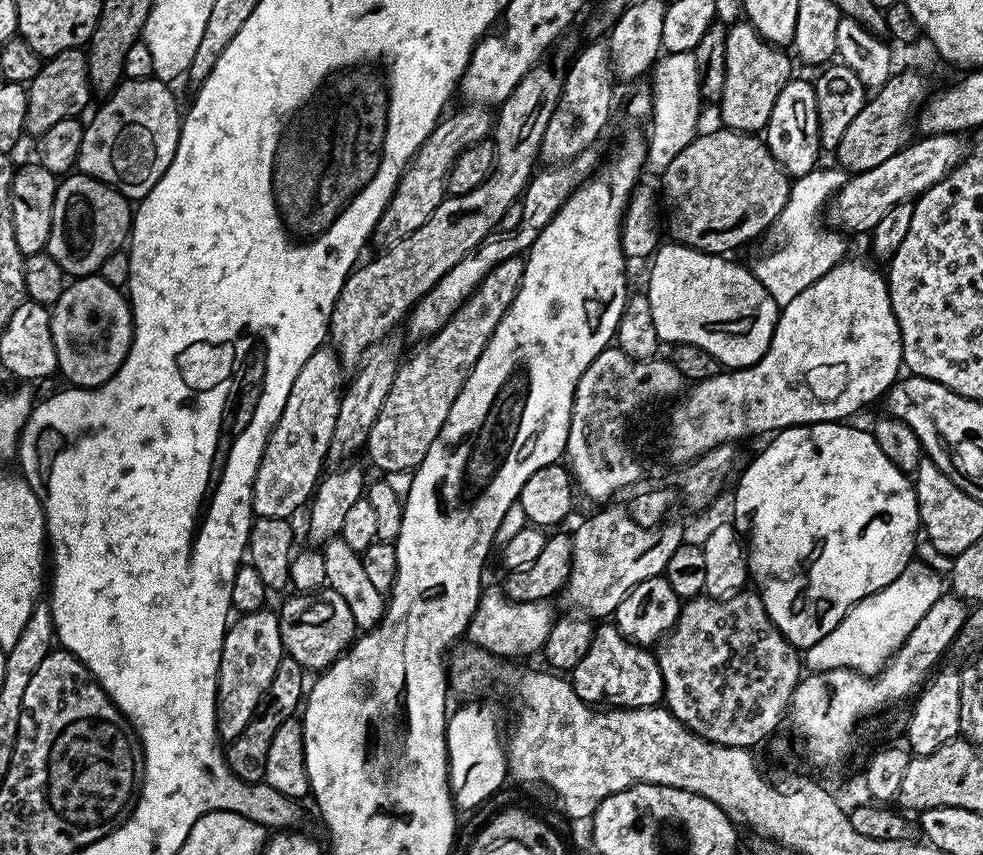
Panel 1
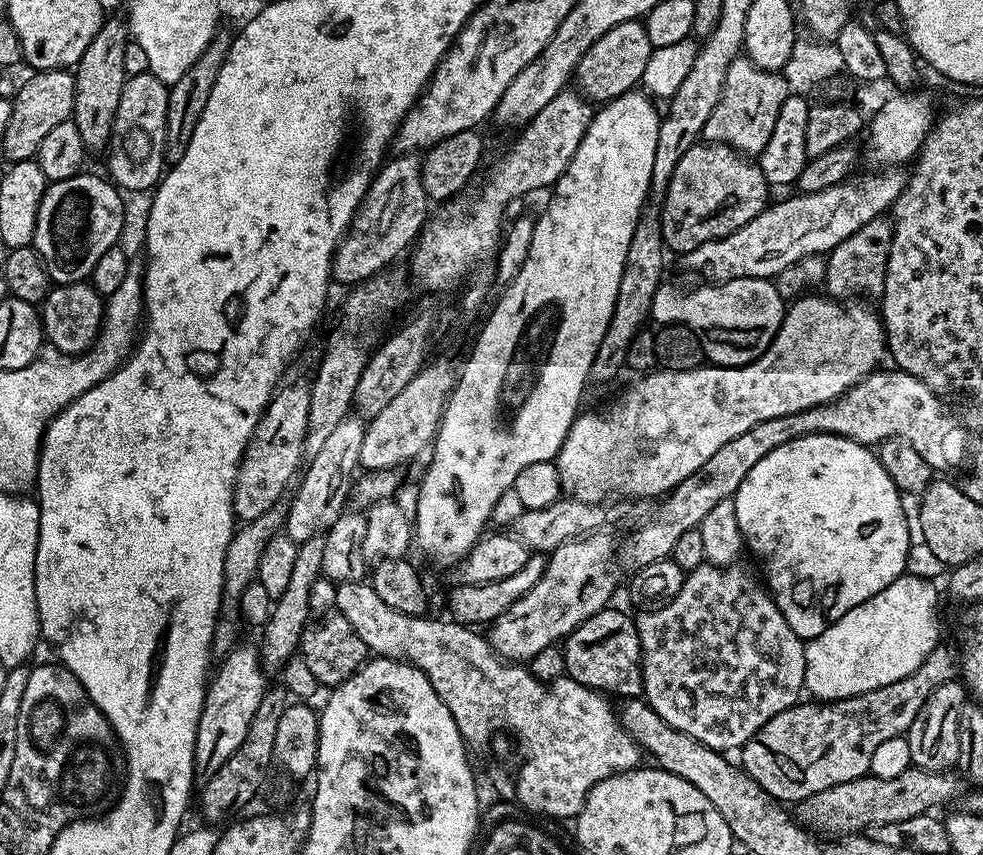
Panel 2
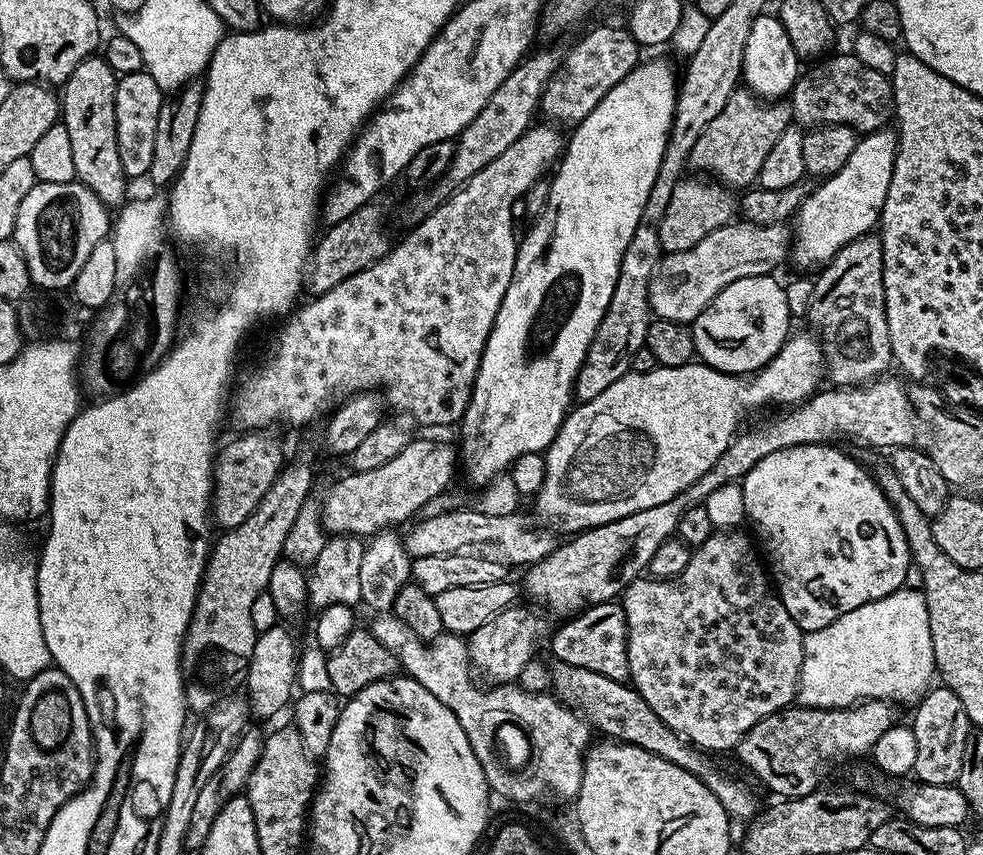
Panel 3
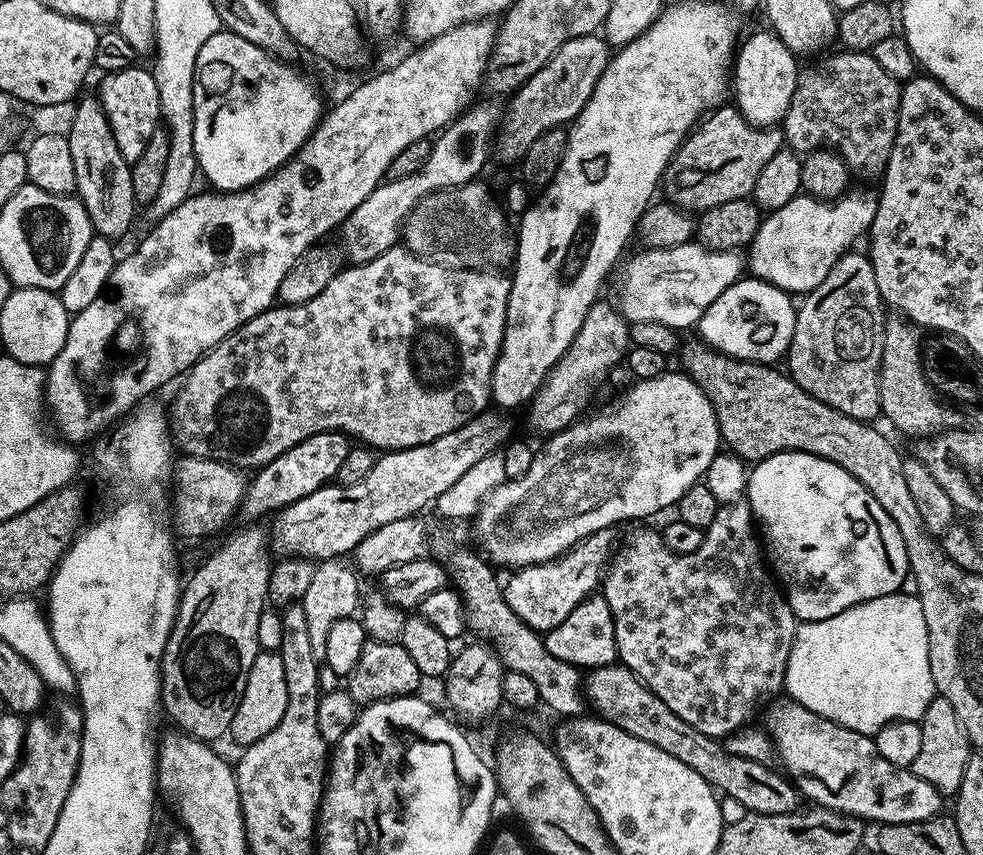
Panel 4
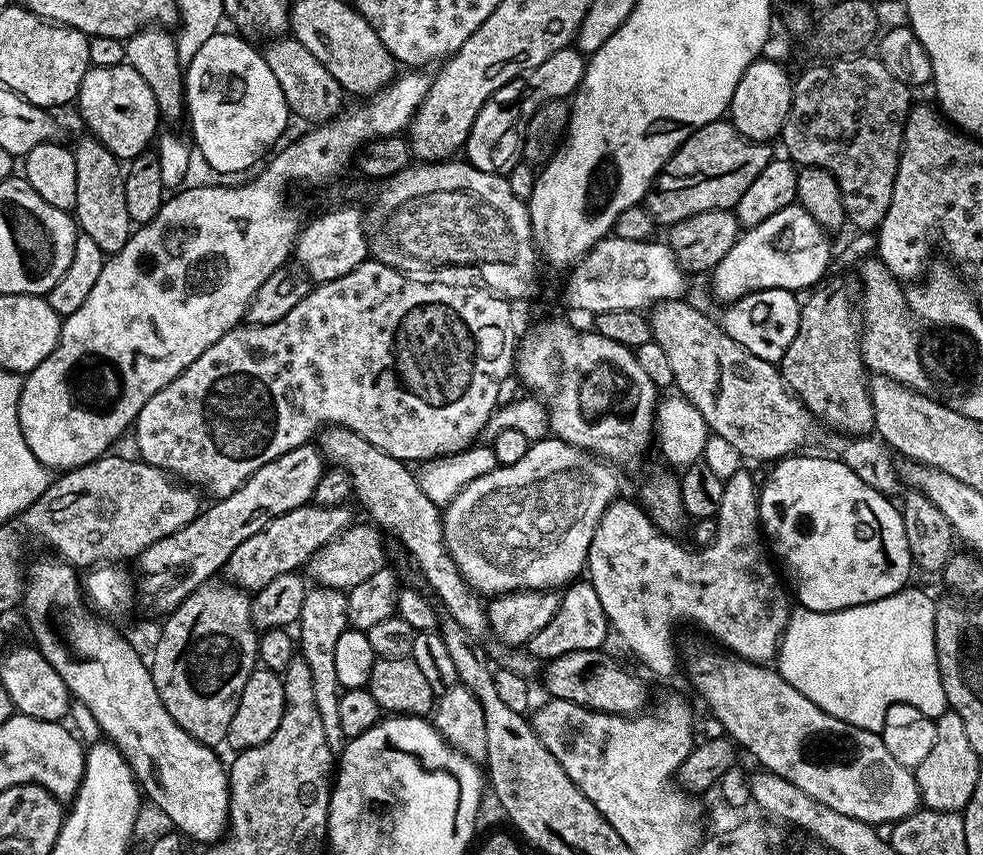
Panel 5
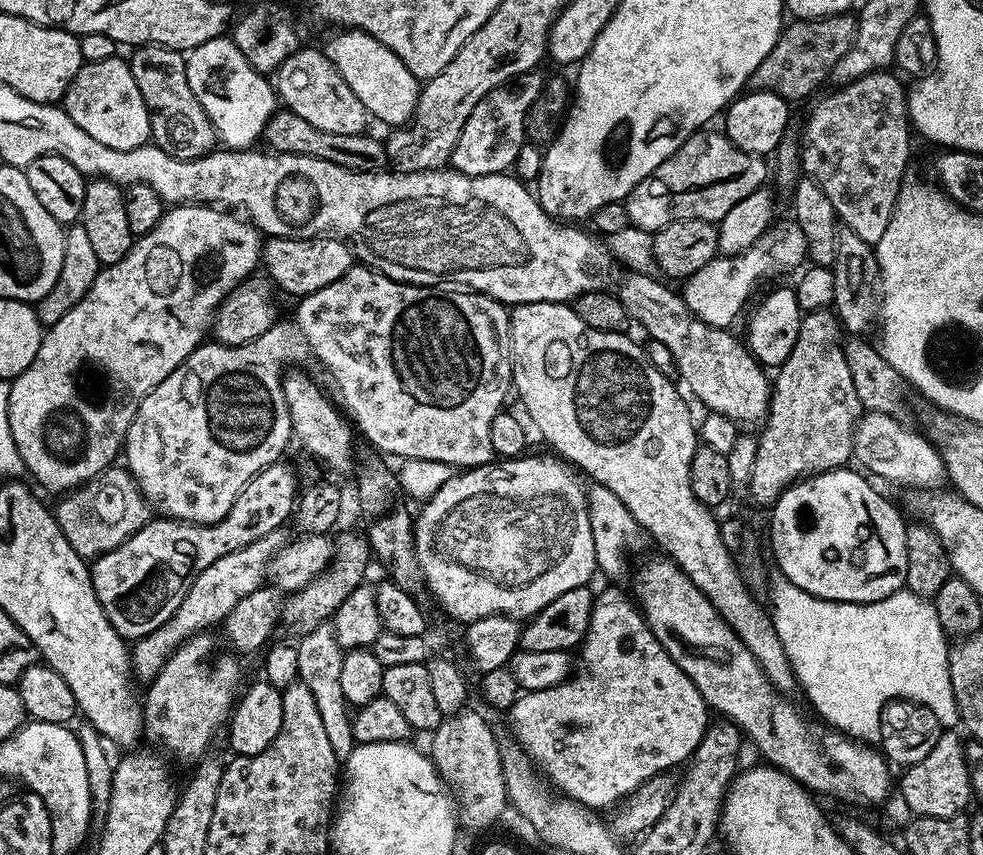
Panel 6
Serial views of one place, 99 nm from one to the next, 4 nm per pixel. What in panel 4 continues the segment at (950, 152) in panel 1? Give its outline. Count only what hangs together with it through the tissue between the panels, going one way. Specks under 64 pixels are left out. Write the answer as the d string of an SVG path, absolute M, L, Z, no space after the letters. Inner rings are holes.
M689 242L682 246L670 246L666 250L644 248L624 268L620 276L620 300L618 307L625 320L632 324L638 322L662 322L662 326L670 326L683 330L699 325L714 298L722 294L727 288L741 279L746 272L746 260L739 251L710 250L699 242Z

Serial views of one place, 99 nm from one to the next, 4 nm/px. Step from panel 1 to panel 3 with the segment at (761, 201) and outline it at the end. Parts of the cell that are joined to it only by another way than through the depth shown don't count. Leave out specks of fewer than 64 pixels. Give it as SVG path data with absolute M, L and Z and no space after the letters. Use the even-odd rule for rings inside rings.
M681 178L674 186L674 194L671 195L670 202L666 205L666 214L662 214L662 222L658 230L661 253L681 252L690 250L690 246L698 246L698 242L706 238L706 234L729 223L737 211L737 197L725 185L719 182L709 182L704 178L688 179Z

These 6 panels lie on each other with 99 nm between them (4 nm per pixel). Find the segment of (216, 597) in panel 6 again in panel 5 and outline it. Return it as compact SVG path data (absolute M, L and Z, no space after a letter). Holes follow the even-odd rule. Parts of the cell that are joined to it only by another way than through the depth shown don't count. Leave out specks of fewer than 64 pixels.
M309 502L302 508L295 508L274 518L265 528L258 530L258 534L246 538L246 542L242 542L234 554L230 554L226 565L227 579L238 588L259 590L282 574L303 569L313 554L337 539L353 523L350 509L348 506L322 508L315 502Z

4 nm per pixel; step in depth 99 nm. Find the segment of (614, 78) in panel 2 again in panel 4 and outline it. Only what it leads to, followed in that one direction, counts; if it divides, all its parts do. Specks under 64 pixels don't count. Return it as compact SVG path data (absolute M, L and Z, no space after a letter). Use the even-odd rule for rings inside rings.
M593 34L582 38L570 38L552 55L552 59L530 77L525 84L516 89L512 100L502 112L502 119L494 137L494 156L506 163L515 165L524 159L526 150L534 138L546 134L551 128L571 125L576 116L590 102L598 78L606 70L610 59L610 46L603 35Z

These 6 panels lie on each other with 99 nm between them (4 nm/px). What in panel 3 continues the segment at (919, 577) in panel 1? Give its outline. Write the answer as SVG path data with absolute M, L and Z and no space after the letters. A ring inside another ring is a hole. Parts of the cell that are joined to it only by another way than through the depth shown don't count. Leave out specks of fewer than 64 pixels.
M905 586L900 591L890 594L886 598L878 598L858 606L858 610L850 610L842 614L830 626L822 626L822 630L814 630L807 633L804 638L804 657L802 658L802 670L800 671L800 686L798 689L798 700L805 708L851 708L860 703L861 700L887 700L893 705L900 704L915 705L929 691L934 680L936 663L934 662L934 646L930 642L930 614L926 614L926 598L923 591Z

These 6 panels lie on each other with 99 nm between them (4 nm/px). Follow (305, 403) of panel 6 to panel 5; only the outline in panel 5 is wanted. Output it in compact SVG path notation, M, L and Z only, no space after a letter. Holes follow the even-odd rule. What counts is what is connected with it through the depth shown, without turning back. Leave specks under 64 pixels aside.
M328 426L319 433L318 447L329 465L344 468L352 479L355 499L360 499L369 512L371 523L393 532L404 543L409 554L416 559L430 587L436 591L435 599L448 610L447 615L462 626L468 635L480 638L489 631L488 610L481 593L466 582L458 570L454 558L444 541L444 518L442 508L426 498L419 486L417 473L405 461L394 458L378 446L366 442L362 434L354 434L348 428ZM408 468L411 468L408 469ZM440 600L441 601L440 601ZM481 600L481 601L480 601Z

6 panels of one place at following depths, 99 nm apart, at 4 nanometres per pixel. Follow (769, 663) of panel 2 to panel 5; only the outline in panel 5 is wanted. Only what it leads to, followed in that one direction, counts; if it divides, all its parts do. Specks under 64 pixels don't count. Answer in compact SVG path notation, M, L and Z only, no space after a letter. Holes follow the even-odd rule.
M741 470L724 482L722 506L714 517L716 540L703 545L699 550L683 548L676 541L679 539L661 532L660 527L652 523L647 511L633 500L617 498L612 501L594 530L594 538L588 551L586 579L598 593L611 631L615 635L617 632L621 642L656 676L672 676L676 672L672 635L683 620L697 624L706 635L713 636L724 647L721 649L742 660L748 660L752 664L775 661L780 650L780 639L784 637L788 625L790 596L786 588L784 593L784 588L772 569L773 561L762 539L758 480L747 470Z

